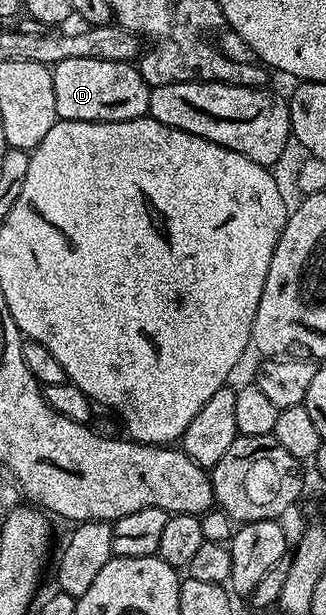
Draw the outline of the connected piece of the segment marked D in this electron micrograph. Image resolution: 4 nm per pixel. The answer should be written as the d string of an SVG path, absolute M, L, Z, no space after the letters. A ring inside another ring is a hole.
M71 58L51 67L57 119L66 122L125 122L145 117L150 87L130 62L101 58Z

